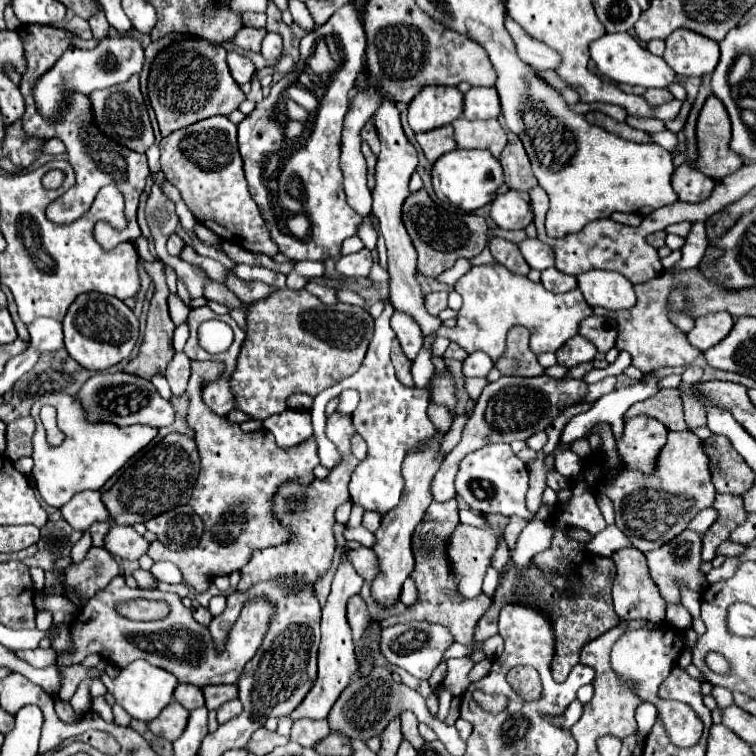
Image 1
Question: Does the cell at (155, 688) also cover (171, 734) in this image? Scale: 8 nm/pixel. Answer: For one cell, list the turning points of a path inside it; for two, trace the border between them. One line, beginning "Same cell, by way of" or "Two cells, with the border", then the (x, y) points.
Two cells, with the border (147, 723), (150, 720), (154, 720), (156, 716), (159, 716), (160, 712), (170, 702), (174, 701)

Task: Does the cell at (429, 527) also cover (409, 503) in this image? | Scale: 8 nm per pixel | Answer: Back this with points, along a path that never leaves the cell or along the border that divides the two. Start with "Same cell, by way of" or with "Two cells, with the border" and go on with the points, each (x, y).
Two cells, with the border (410, 578), (415, 566), (411, 539), (416, 526), (422, 521), (428, 506), (433, 501)

